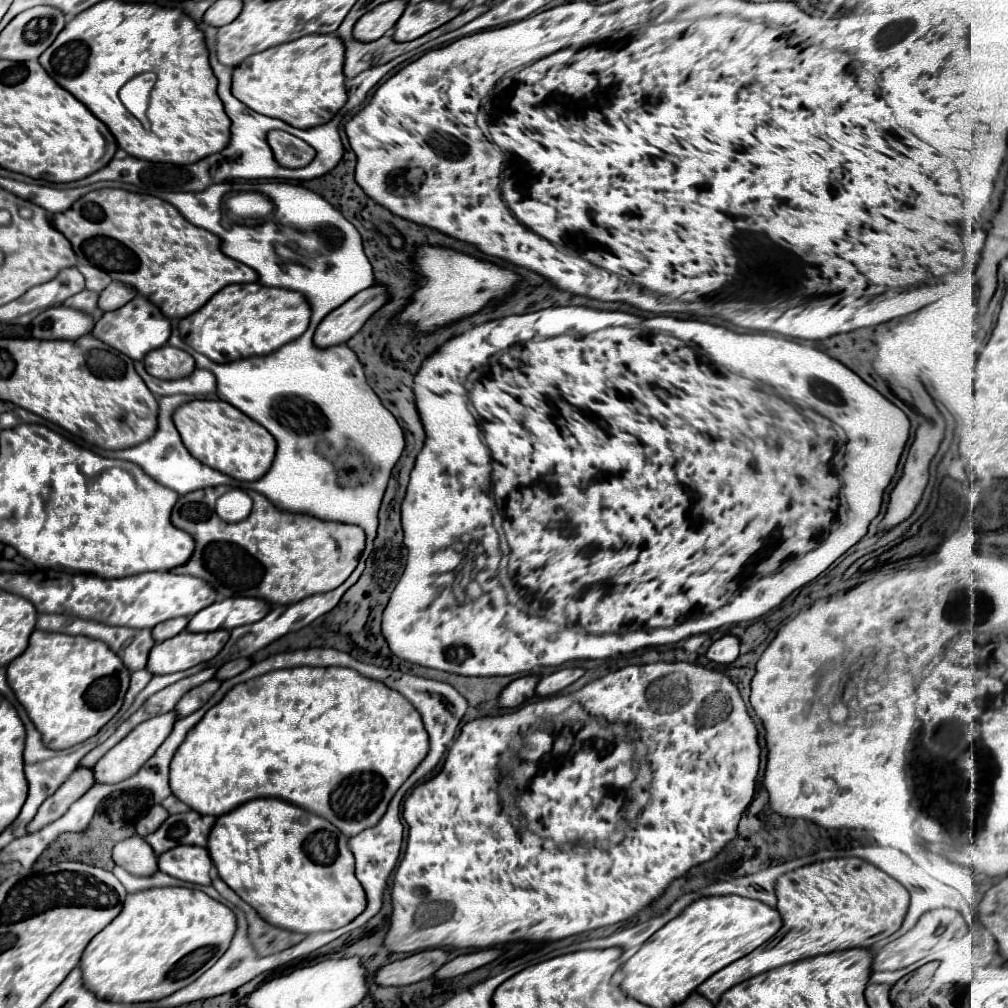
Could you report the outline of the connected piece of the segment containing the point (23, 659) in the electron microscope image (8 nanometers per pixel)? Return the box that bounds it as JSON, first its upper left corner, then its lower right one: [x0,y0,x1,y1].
[8,631,130,751]

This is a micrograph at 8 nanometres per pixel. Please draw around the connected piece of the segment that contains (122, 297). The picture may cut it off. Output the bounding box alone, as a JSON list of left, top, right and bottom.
[98,281,138,311]

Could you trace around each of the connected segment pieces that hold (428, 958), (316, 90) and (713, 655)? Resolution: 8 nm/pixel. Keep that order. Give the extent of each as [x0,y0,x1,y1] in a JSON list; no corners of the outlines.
[[376,949,450,985],[232,35,348,129],[706,635,740,665]]

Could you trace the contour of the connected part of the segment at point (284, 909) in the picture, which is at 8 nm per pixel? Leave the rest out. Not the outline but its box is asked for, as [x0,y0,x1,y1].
[208,799,366,933]

